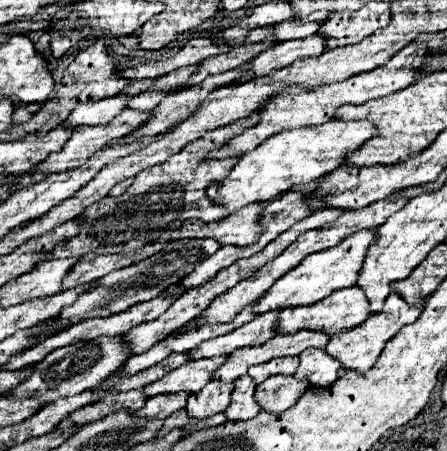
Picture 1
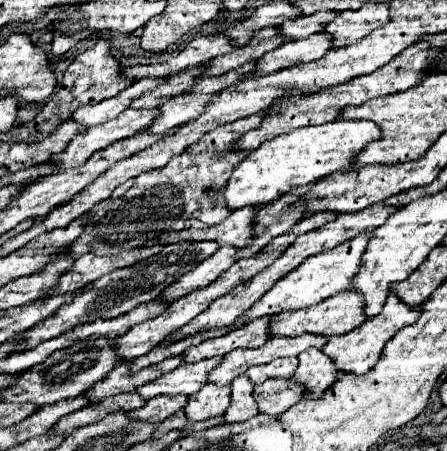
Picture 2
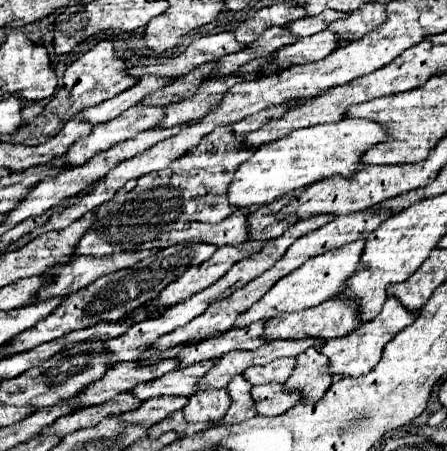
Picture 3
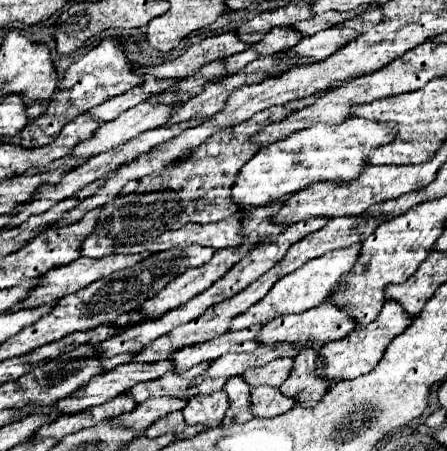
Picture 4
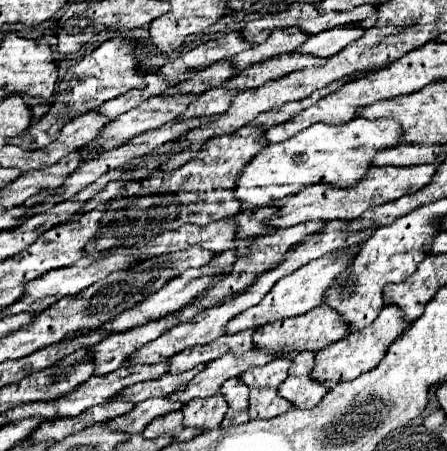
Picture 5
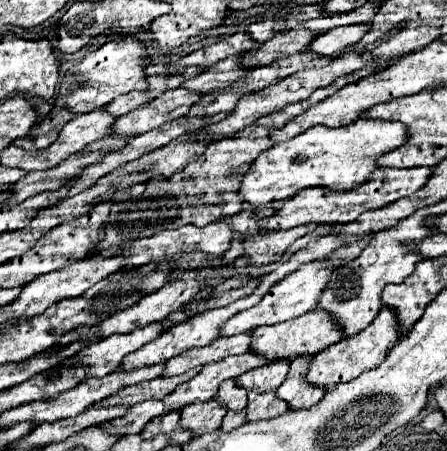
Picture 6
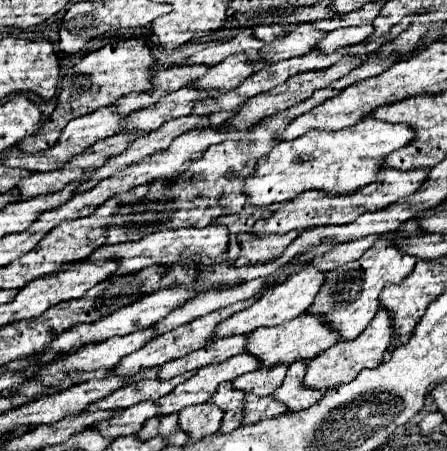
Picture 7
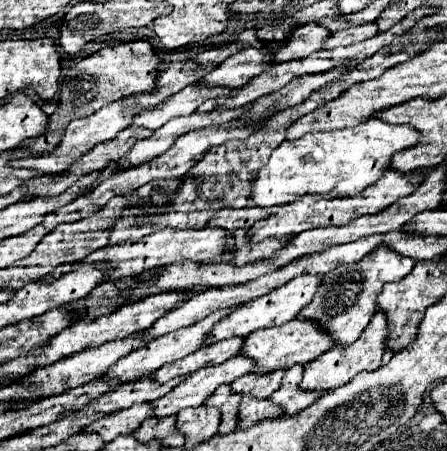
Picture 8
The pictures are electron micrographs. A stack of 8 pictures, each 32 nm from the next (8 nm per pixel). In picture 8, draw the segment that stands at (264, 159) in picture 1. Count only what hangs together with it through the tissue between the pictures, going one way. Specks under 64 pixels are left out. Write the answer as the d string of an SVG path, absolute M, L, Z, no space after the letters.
M370 118L354 128L312 132L304 134L300 140L284 140L252 182L252 204L278 206L286 204L286 196L304 194L328 194L330 198L356 196L364 188L372 186L382 172L392 166L392 156L396 152L416 144L420 144L420 132L416 132L412 126L394 126L378 118Z

